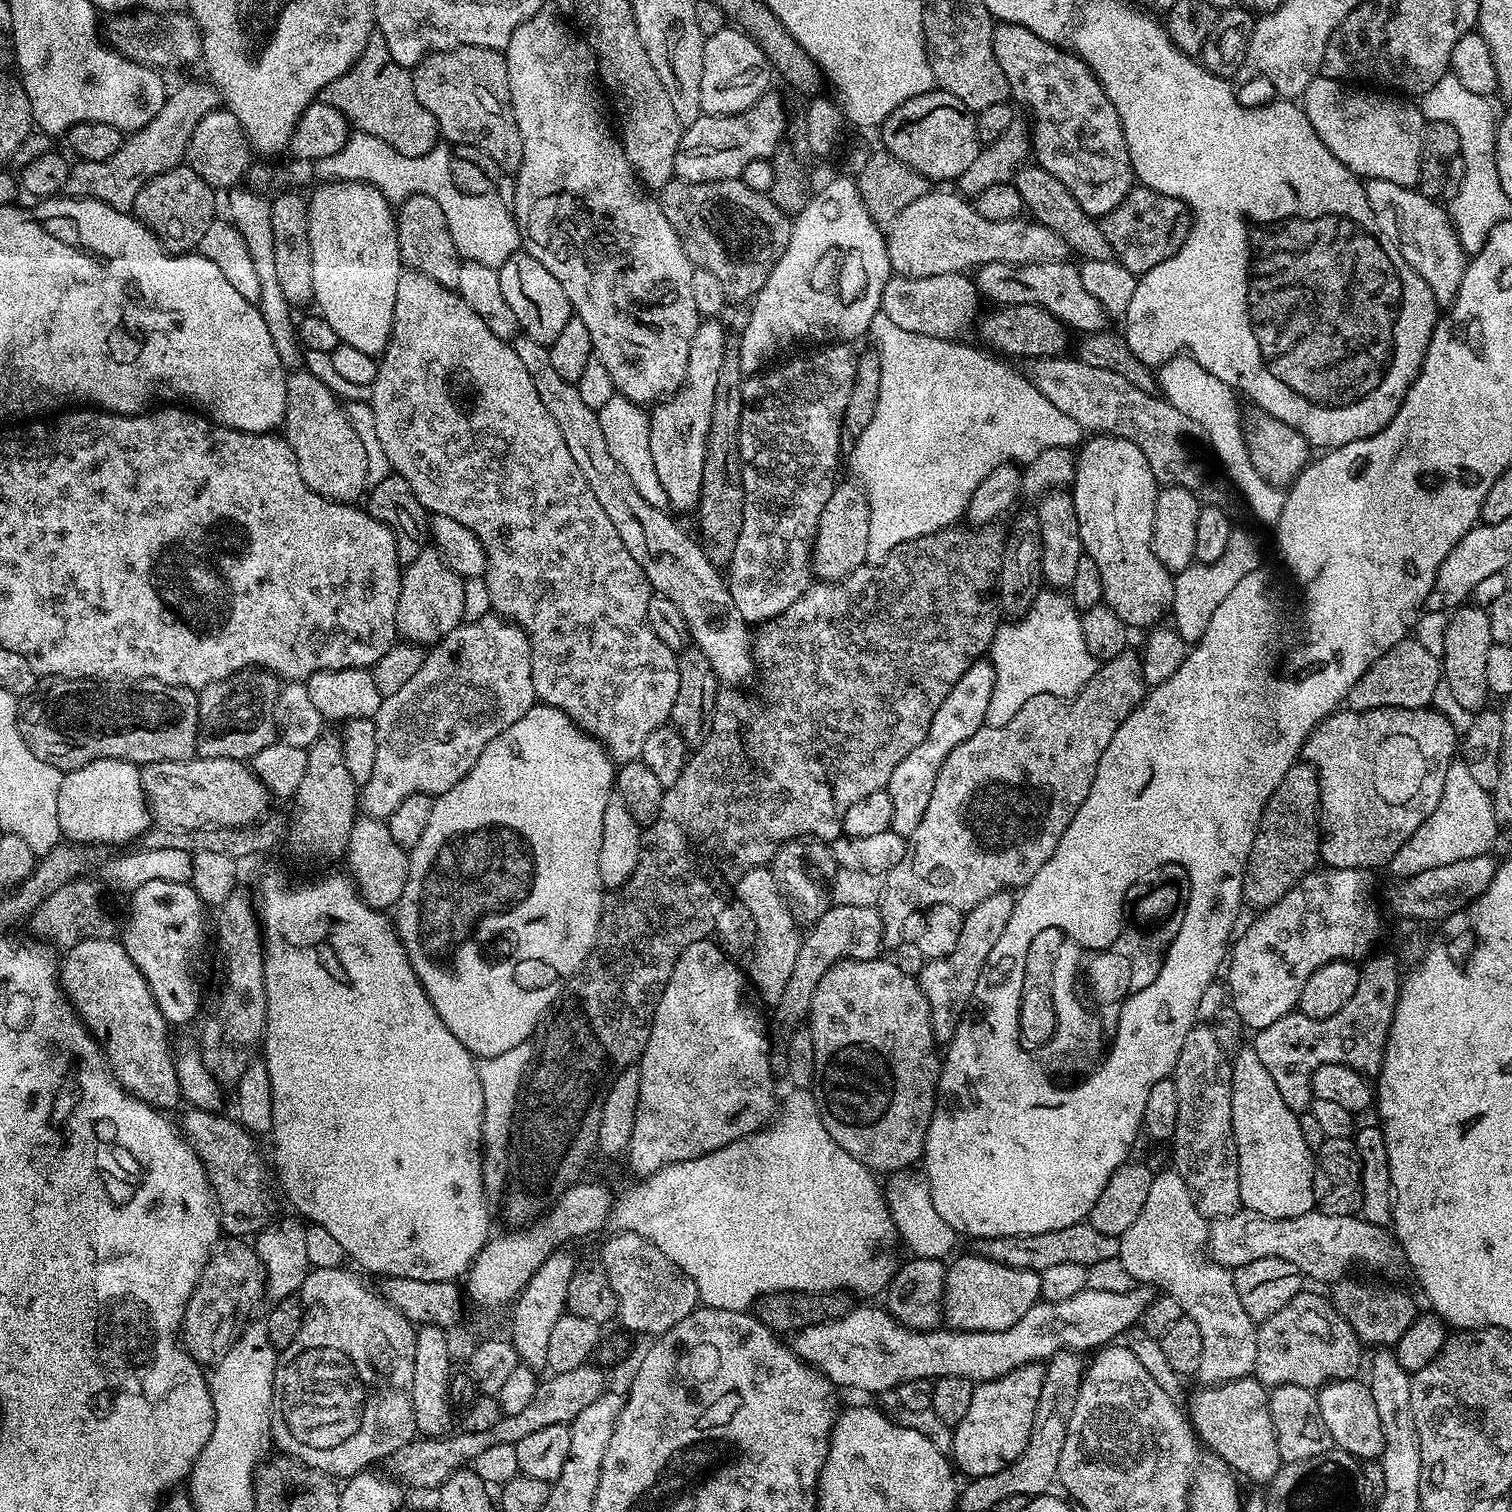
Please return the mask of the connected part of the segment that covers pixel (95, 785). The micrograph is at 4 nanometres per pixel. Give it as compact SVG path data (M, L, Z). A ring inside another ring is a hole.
M106 758L67 773L58 790L58 822L61 833L73 844L101 846L100 844L128 844L131 840L139 841L150 827L150 813L144 800L140 768L129 760Z

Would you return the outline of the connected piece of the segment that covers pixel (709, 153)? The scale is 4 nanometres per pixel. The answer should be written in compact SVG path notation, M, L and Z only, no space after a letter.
M769 90L764 97L745 112L733 116L705 116L701 114L693 124L681 131L678 150L674 154L674 170L676 176L686 182L718 182L719 180L735 180L743 177L746 166L752 160L766 160L776 155L784 136L784 104Z

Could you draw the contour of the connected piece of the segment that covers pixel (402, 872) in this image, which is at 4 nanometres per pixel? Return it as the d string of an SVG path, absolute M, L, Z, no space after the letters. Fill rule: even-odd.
M367 814L357 815L348 839L347 871L352 882L364 900L372 908L381 910L395 909L402 898L402 890L406 890L406 874L408 873L409 849L398 846L390 834L387 823L383 819Z

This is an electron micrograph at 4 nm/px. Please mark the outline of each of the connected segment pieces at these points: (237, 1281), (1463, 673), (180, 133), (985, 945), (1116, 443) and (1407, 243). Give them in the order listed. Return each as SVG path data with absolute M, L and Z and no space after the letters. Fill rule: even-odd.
M240 1238L217 1243L194 1286L194 1294L188 1299L180 1323L180 1343L202 1366L215 1365L230 1346L234 1346L263 1296L266 1296L264 1263L258 1258L255 1247Z
M1461 606L1449 615L1446 626L1446 650L1442 657L1442 680L1446 685L1446 692L1452 695L1452 700L1460 708L1465 708L1468 714L1475 714L1485 707L1490 700L1490 693L1486 686L1486 653L1494 643L1490 634L1490 618L1487 611L1480 606Z
M211 83L184 84L167 93L162 110L146 122L136 132L125 139L124 145L111 158L102 162L90 162L77 159L69 167L68 177L62 186L65 197L77 200L97 200L119 212L132 212L134 198L138 198L138 190L146 186L158 174L169 172L185 159L188 143L194 134L194 126L206 118L206 114L217 111L221 103L220 93Z
M1011 891L990 894L990 898L964 912L962 938L958 938L958 946L954 946L946 958L925 963L918 983L930 1006L930 1026L937 1045L946 1046L954 1038L960 1020L972 1001L974 986L978 986L978 974L982 966L986 966L986 958L990 958L990 950L994 950L998 938L1002 938L1002 930L1006 930L1006 922L1010 922L1015 905L1016 896Z
M1093 435L1085 439L1076 452L1076 473L1070 491L1074 514L1078 514L1078 534L1082 538L1084 555L1094 558L1094 563L1098 565L1098 578L1102 578L1103 603L1108 604L1129 629L1148 630L1159 625L1163 621L1160 619L1165 618L1172 606L1174 576L1166 570L1166 566L1162 566L1162 562L1158 562L1152 549L1158 485L1146 462L1146 454L1142 454L1142 450L1138 450L1138 446L1126 438Z
M1364 180L1366 202L1374 214L1374 222L1399 247L1402 258L1430 286L1437 305L1448 306L1462 286L1462 274L1468 260L1464 248L1458 242L1452 218L1443 203L1424 196L1415 187L1398 186L1398 182Z

